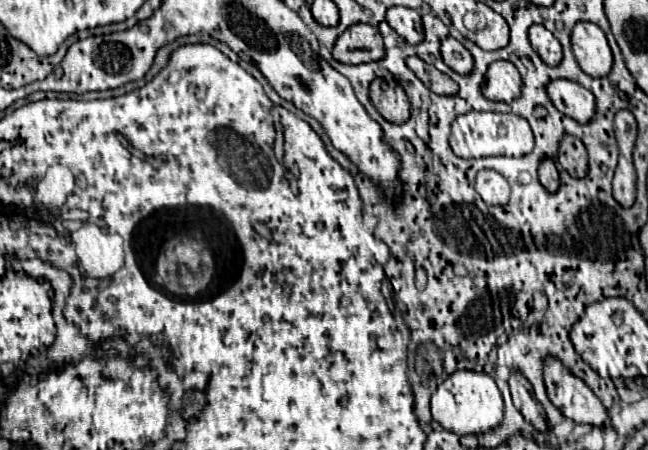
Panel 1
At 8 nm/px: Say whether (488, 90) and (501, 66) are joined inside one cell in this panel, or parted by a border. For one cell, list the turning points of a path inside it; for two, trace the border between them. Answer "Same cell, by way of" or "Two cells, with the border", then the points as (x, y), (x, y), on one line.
Same cell, by way of (501, 81)

